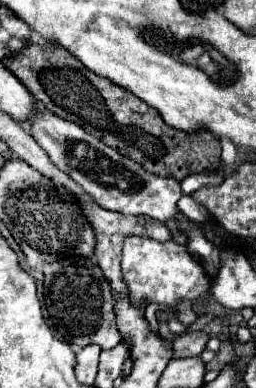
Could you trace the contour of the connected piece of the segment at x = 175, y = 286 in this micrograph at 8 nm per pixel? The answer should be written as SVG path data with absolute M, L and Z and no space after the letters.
M126 237L122 245L122 273L130 287L130 299L136 305L160 303L174 305L178 309L176 317L182 325L192 325L196 321L196 313L192 311L192 303L200 297L206 297L210 291L210 277L204 273L202 265L194 261L184 245L174 241L154 241L146 237Z

